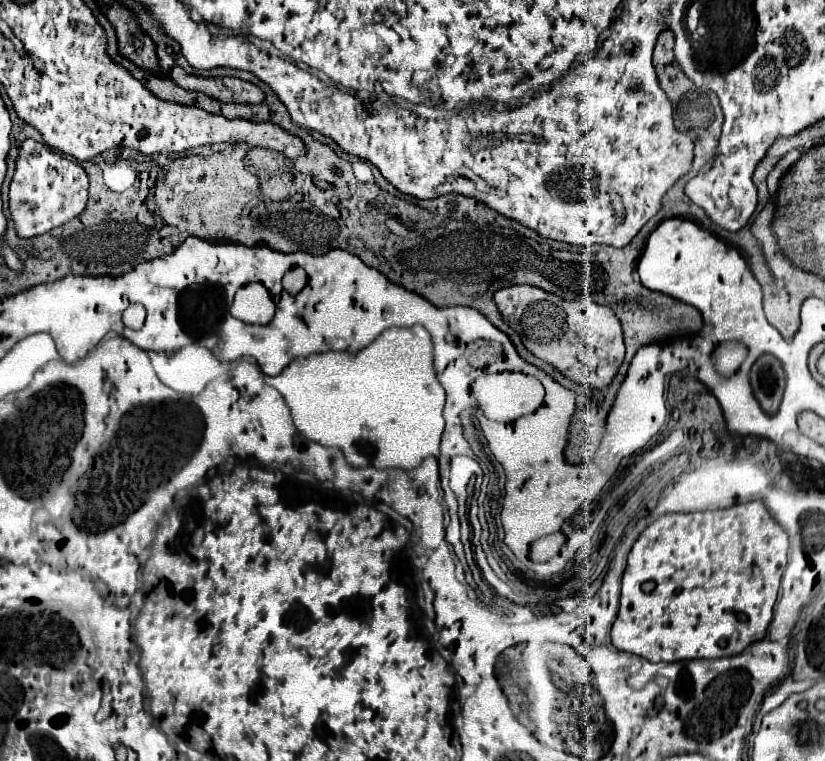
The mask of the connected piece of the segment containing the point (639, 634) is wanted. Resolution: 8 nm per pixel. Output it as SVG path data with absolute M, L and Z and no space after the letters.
M760 501L718 511L658 517L634 543L622 579L622 601L612 625L612 645L652 663L716 659L744 651L768 633L780 577L786 567L788 535Z

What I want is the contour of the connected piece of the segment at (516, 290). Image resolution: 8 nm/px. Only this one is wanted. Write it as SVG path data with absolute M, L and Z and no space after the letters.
M520 285L504 287L494 293L494 301L502 319L512 329L516 329L516 319L520 319L520 335L526 349L538 359L554 365L568 379L586 387L604 389L616 377L618 367L624 361L624 341L620 321L610 307L598 305L592 299L564 301L556 295L536 301L536 289L530 285L524 285L522 289Z

